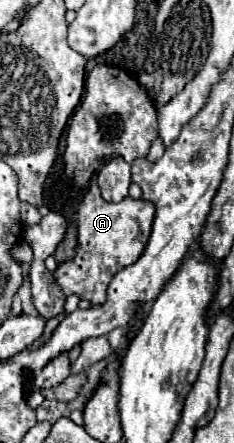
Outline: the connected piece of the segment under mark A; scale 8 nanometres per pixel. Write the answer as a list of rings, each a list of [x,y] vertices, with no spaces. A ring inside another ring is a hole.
[[[92,182],[88,192],[84,194],[80,206],[78,206],[78,246],[76,254],[70,262],[58,264],[54,270],[54,280],[62,288],[66,296],[78,294],[80,298],[90,300],[92,304],[104,304],[106,302],[106,288],[114,274],[138,260],[138,256],[144,252],[150,228],[154,222],[154,204],[148,200],[134,200],[124,198],[120,202],[106,202],[100,196],[98,186]]]

